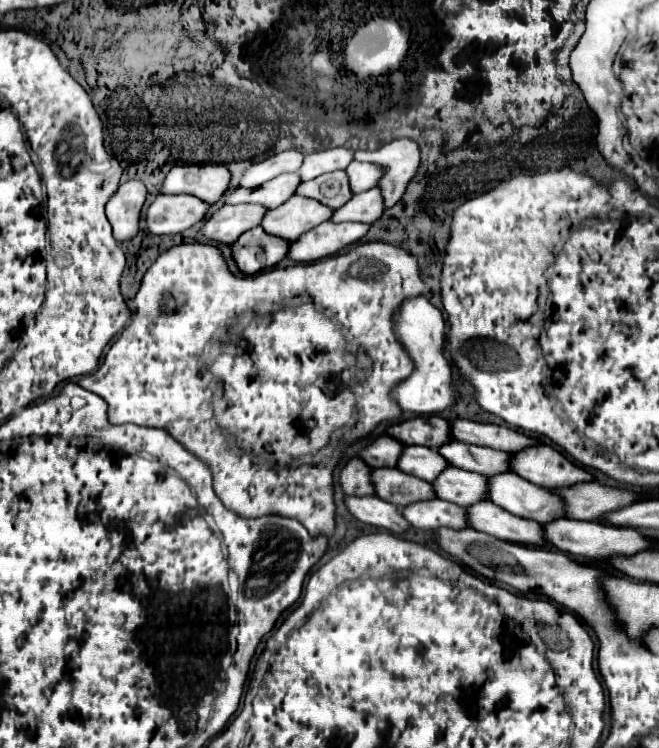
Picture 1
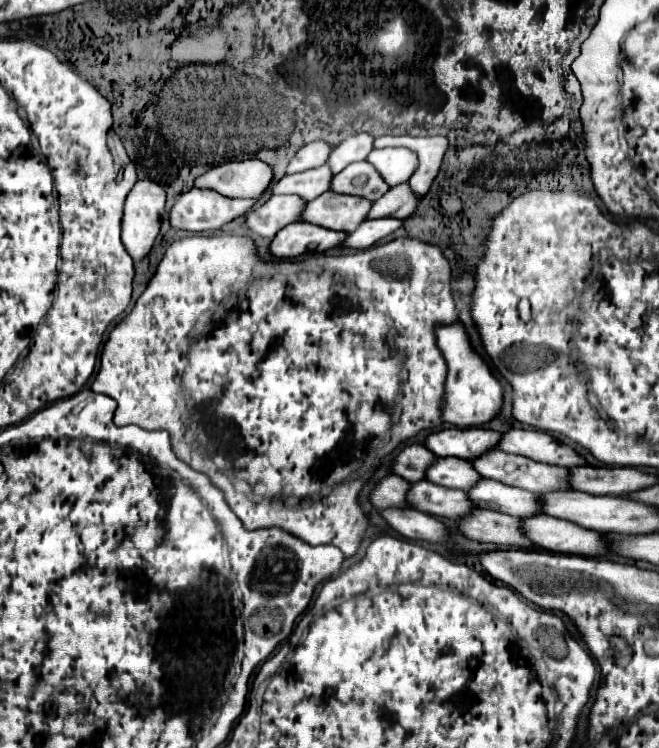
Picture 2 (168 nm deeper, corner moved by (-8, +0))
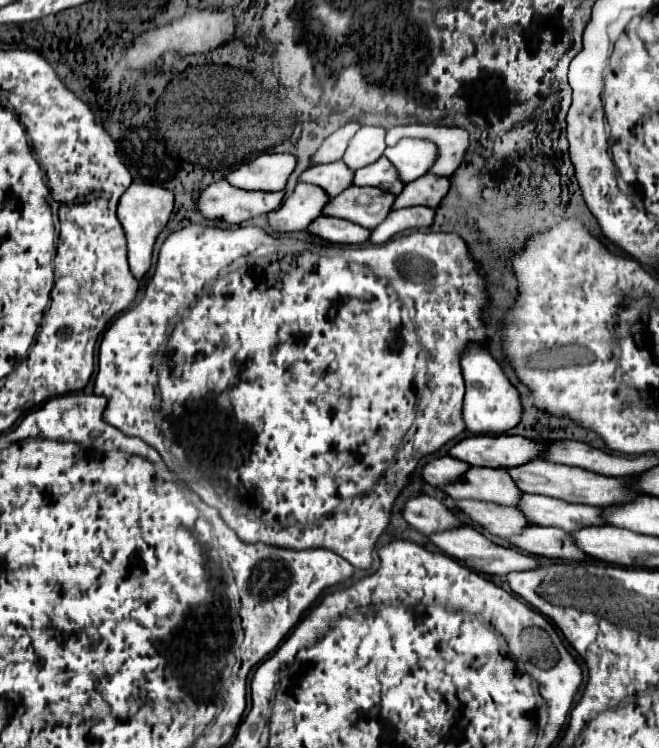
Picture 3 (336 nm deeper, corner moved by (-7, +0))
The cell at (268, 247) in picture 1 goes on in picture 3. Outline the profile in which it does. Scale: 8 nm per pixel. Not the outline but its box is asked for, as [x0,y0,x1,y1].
[307,216,369,244]

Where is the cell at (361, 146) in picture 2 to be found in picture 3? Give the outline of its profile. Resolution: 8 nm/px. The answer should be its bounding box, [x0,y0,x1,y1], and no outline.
[343,126,385,170]

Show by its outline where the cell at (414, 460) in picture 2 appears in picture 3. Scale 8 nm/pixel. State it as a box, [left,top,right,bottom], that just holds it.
[421,456,471,486]

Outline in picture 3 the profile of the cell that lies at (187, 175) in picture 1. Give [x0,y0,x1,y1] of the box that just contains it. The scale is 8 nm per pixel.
[225,152,295,192]

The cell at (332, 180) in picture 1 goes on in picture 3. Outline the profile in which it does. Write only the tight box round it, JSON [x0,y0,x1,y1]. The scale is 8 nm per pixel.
[353,156,403,194]

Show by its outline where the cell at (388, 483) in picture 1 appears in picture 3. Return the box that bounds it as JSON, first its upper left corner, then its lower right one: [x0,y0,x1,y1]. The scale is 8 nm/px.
[455,500,529,538]

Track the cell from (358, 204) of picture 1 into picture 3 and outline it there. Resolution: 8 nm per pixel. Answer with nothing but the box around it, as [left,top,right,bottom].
[393,174,449,210]

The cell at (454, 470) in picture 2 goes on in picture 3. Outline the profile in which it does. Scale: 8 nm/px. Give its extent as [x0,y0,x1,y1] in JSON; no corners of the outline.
[441,468,519,506]

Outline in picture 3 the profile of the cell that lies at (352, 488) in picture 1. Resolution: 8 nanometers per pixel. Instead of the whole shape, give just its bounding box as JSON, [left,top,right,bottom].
[401,494,459,534]

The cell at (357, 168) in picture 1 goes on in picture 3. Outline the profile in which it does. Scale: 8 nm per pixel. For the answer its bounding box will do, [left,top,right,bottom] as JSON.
[383,138,435,184]

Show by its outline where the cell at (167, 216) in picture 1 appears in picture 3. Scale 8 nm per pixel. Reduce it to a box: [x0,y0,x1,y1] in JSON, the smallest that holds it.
[195,182,285,224]

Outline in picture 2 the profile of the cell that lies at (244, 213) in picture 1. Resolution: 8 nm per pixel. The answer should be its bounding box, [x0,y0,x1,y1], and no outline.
[246,196,306,238]

